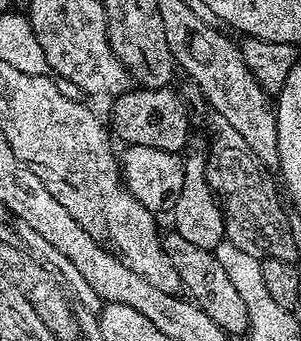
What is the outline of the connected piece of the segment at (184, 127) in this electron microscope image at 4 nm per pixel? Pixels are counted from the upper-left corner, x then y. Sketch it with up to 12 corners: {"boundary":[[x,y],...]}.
{"boundary":[[131,88],[108,126],[126,146],[181,155],[190,138],[183,95]]}

